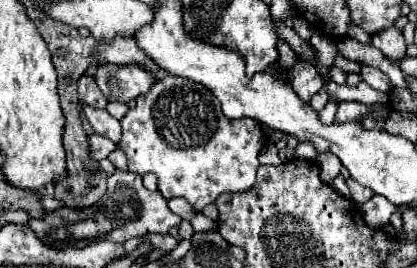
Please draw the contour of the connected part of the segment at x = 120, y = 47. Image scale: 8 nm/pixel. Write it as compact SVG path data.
M117 38L111 44L99 42L99 48L95 50L95 56L101 60L101 64L113 62L113 64L141 64L141 66L147 66L147 70L151 70L151 74L155 74L155 78L161 78L165 74L163 68L157 66L151 58L147 58L147 54L143 54L143 50L139 50L139 46L135 46L135 42L131 38Z

